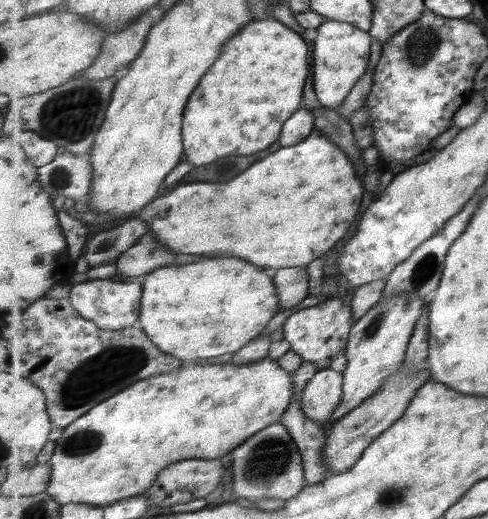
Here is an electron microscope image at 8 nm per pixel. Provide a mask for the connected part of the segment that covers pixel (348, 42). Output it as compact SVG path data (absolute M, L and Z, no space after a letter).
M329 19L317 29L316 56L314 56L314 76L316 76L316 92L325 107L340 110L347 102L348 95L368 72L370 56L372 56L372 34L358 28L355 24Z

